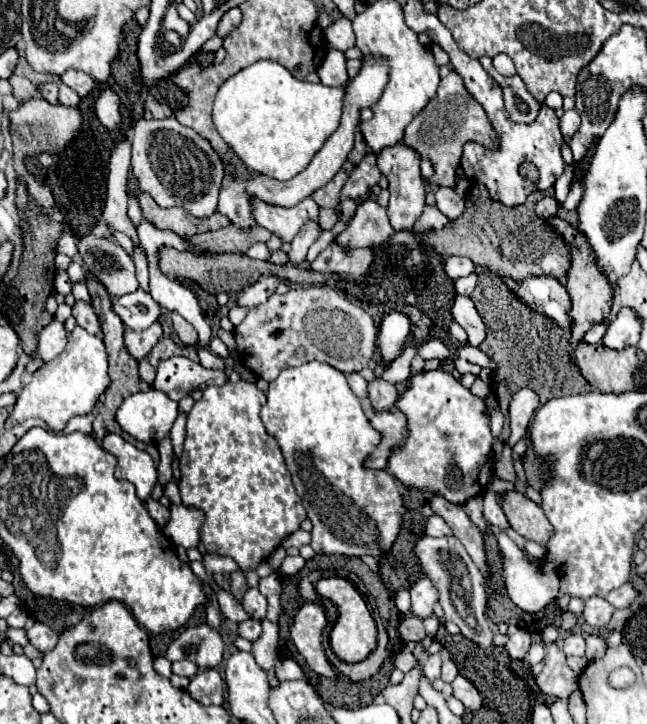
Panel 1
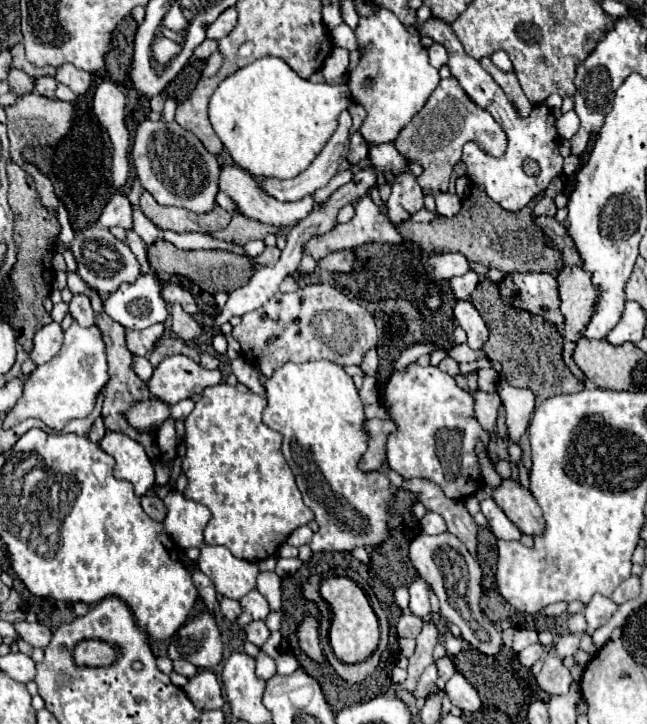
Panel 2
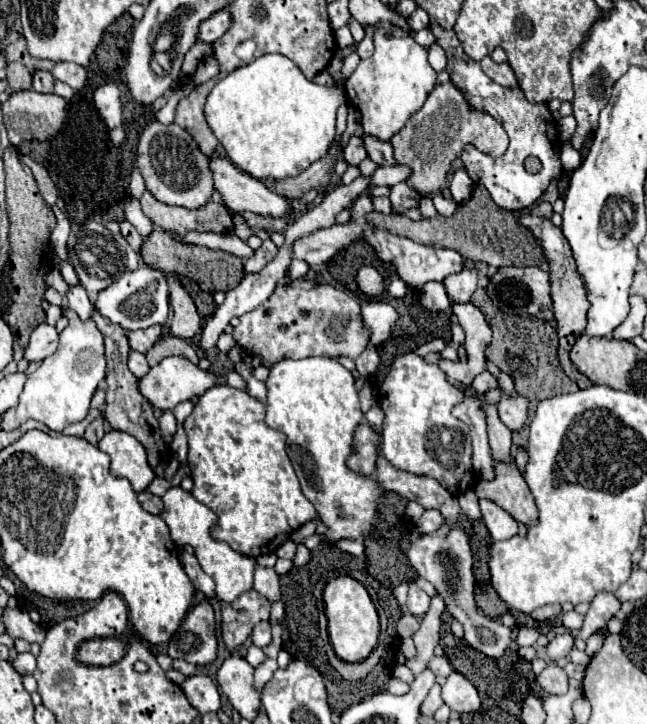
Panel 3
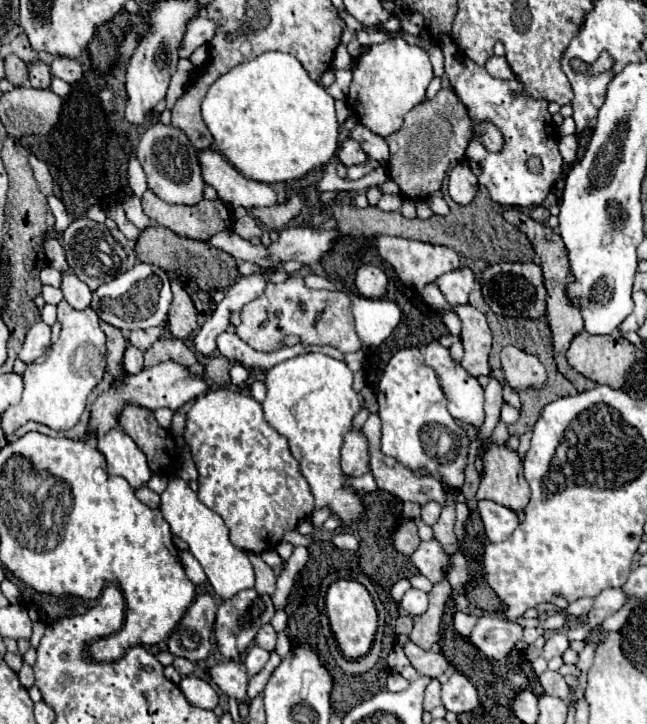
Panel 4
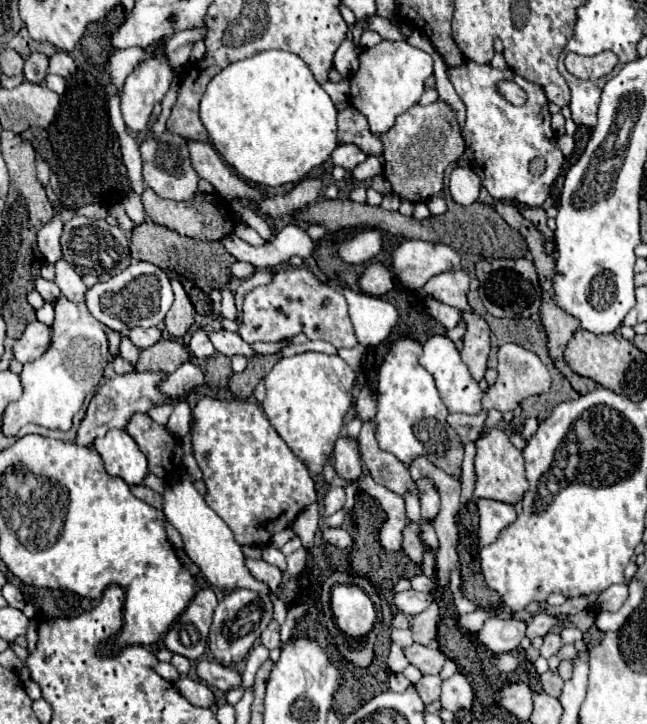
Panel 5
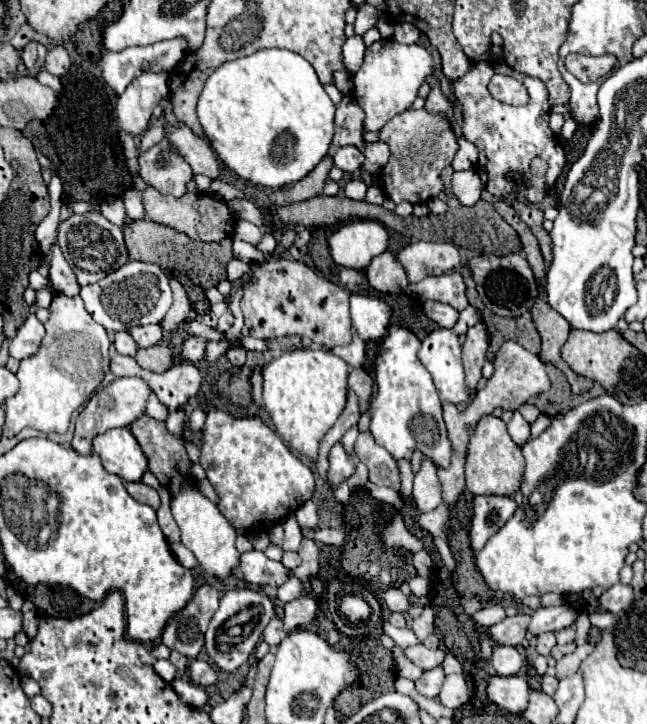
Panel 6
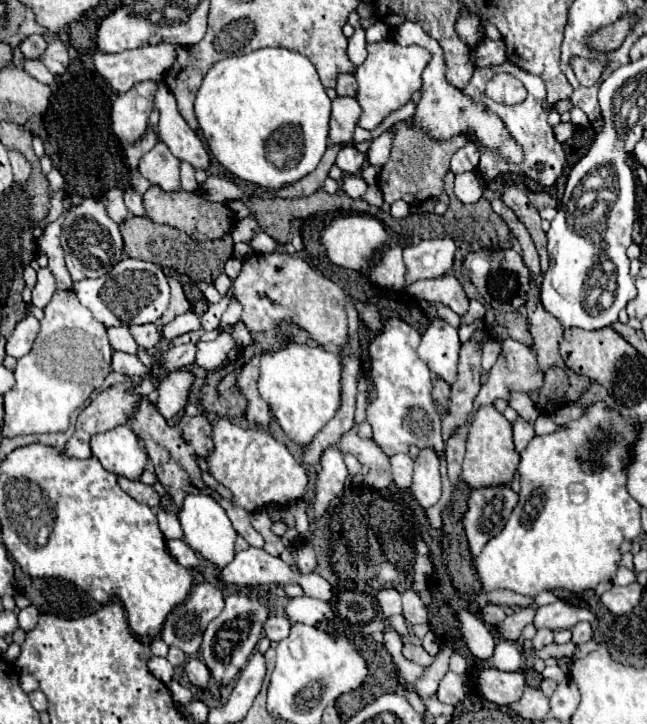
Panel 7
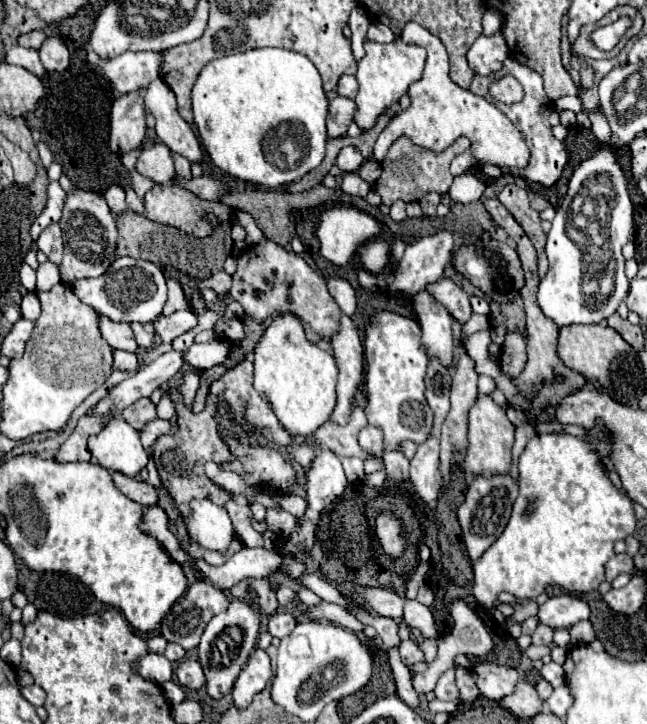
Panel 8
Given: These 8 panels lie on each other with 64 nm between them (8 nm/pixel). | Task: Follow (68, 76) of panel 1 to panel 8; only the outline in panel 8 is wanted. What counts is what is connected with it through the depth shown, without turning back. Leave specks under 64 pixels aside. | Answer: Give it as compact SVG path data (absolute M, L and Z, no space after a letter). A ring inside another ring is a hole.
M46 38L38 52L48 72L62 72L70 64L70 52L60 38Z

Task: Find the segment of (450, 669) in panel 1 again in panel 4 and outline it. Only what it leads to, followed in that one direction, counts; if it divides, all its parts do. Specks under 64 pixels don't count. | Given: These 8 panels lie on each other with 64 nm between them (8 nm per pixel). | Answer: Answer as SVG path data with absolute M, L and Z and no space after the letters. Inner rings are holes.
M406 642L406 644L404 644L404 652L406 652L410 664L412 664L420 674L438 678L438 676L444 674L446 668L448 668L448 660L446 660L442 654L432 652L432 650L426 652L426 650L418 648L414 642Z

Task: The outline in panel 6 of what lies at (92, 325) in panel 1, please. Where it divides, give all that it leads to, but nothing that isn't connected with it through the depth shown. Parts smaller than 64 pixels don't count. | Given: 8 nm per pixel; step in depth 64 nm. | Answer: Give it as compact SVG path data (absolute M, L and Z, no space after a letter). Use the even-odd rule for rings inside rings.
M58 244L54 246L52 258L50 258L50 280L60 294L66 294L66 296L78 296L80 294L80 284L76 280L76 274L72 272L70 264L64 260Z

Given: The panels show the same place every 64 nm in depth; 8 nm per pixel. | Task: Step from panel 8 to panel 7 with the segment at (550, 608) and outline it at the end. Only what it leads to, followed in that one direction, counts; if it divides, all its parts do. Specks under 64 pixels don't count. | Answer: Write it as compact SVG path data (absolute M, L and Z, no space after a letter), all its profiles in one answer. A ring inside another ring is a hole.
M558 600L554 604L542 606L536 610L534 626L536 628L548 628L548 630L564 630L576 626L580 620L590 620L590 610L572 606L564 600Z

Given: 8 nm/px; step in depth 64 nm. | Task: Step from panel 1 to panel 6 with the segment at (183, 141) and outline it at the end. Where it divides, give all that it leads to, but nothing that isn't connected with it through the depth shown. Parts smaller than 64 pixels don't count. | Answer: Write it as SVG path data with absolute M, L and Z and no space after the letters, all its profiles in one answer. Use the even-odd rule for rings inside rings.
M164 138L140 154L140 176L160 194L180 198L188 192L186 186L194 178L194 172L180 154L170 150L168 138Z

